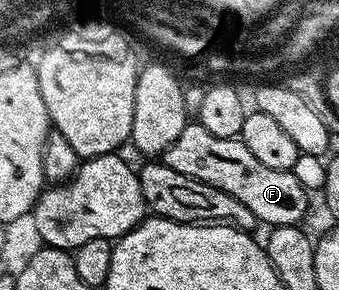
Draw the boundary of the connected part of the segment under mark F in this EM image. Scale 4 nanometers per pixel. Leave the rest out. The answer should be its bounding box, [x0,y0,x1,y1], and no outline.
[163,120,310,228]

